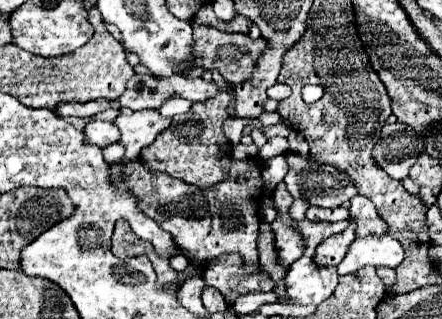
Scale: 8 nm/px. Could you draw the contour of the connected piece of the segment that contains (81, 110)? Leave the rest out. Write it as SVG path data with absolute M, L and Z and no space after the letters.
M97 99L97 101L89 101L87 105L79 105L79 103L73 103L73 105L65 105L61 107L61 115L73 115L73 117L78 118L92 118L107 109L107 107L113 107L113 101L107 101L107 99Z

